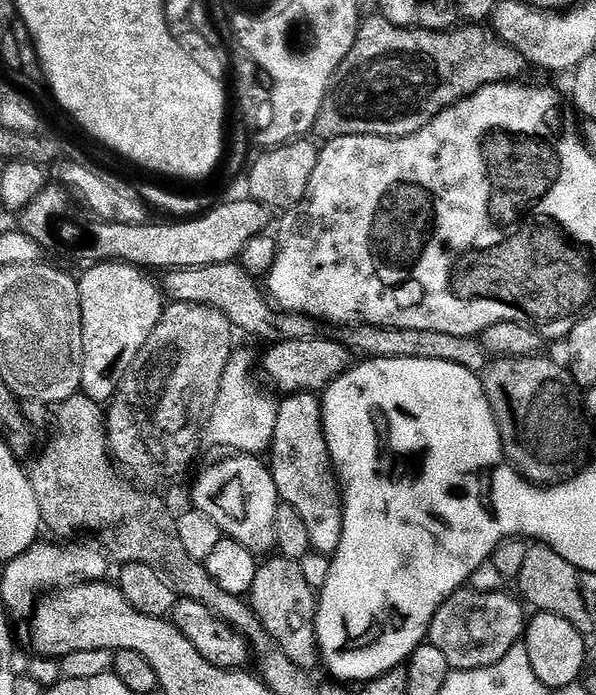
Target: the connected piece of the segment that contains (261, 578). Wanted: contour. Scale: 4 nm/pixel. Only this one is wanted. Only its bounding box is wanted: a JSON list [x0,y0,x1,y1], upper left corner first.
[250,558,318,660]

